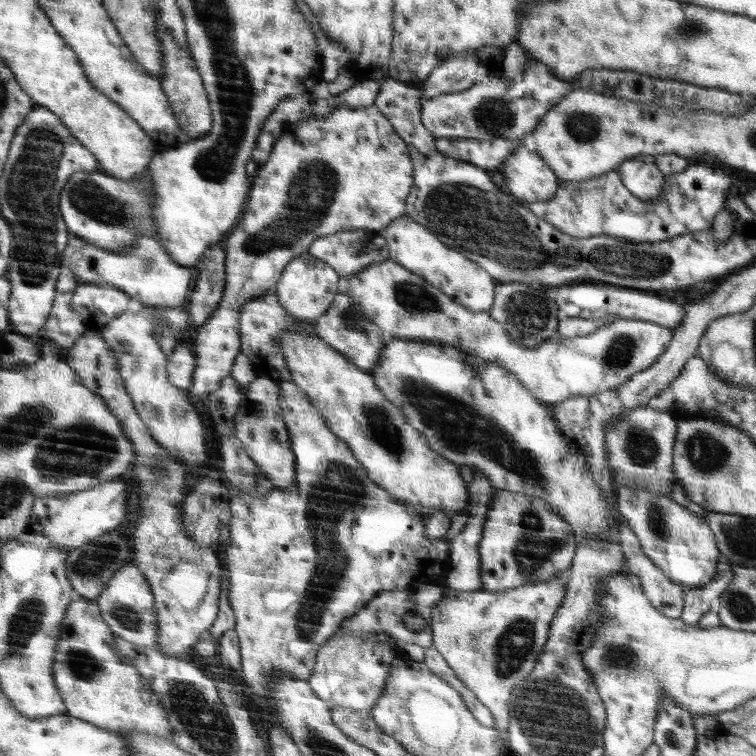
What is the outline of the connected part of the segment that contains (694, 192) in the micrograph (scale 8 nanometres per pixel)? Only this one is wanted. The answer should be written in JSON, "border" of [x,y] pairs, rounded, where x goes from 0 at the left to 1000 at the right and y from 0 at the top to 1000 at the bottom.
{"border":[[[913,214],[899,230],[882,233],[878,257],[869,262],[869,267],[844,262],[825,246],[817,226],[810,225],[774,241],[741,238],[735,259],[728,266],[706,267],[698,272],[706,284],[755,315],[803,311],[839,321],[868,321],[939,302],[971,250],[971,238],[958,222]]]}

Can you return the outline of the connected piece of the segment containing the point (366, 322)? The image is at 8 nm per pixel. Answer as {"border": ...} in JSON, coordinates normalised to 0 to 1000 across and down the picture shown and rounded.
{"border":[[[448,386],[442,393],[442,402],[437,406],[434,414],[426,418],[419,431],[415,433],[415,438],[421,440],[426,451],[437,454],[442,462],[451,464],[458,475],[471,484],[492,491],[503,481],[505,463],[509,462],[511,452],[516,448],[509,447],[505,435],[483,417],[476,401],[460,388]]]}

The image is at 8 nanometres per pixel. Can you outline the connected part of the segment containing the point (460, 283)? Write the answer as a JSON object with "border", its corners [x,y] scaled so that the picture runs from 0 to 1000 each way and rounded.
{"border":[[[526,288],[509,303],[500,306],[513,323],[516,343],[530,348],[533,353],[557,364],[567,374],[602,396],[618,410],[630,413],[646,411],[651,407],[656,392],[656,370],[642,354],[616,341],[608,332],[590,327],[565,300],[548,294],[546,290]]]}

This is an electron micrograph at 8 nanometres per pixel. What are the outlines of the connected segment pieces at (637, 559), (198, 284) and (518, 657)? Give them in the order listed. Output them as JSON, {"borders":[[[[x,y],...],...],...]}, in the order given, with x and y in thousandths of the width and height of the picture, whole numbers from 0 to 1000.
{"borders":[[[[821,690],[821,728],[840,770],[870,808],[884,817],[901,817],[906,804],[906,782],[870,750],[848,726],[841,704]]],[[[296,320],[272,329],[270,340],[254,352],[259,357],[259,372],[254,376],[251,422],[258,439],[276,426],[292,403],[298,389],[298,331]]],[[[751,757],[733,758],[720,771],[701,771],[671,782],[606,783],[587,774],[585,794],[570,803],[573,856],[594,878],[602,894],[648,939],[655,966],[671,979],[671,962],[679,911],[709,885],[710,873],[721,860],[730,836],[731,817],[747,796],[751,784]]]]}

